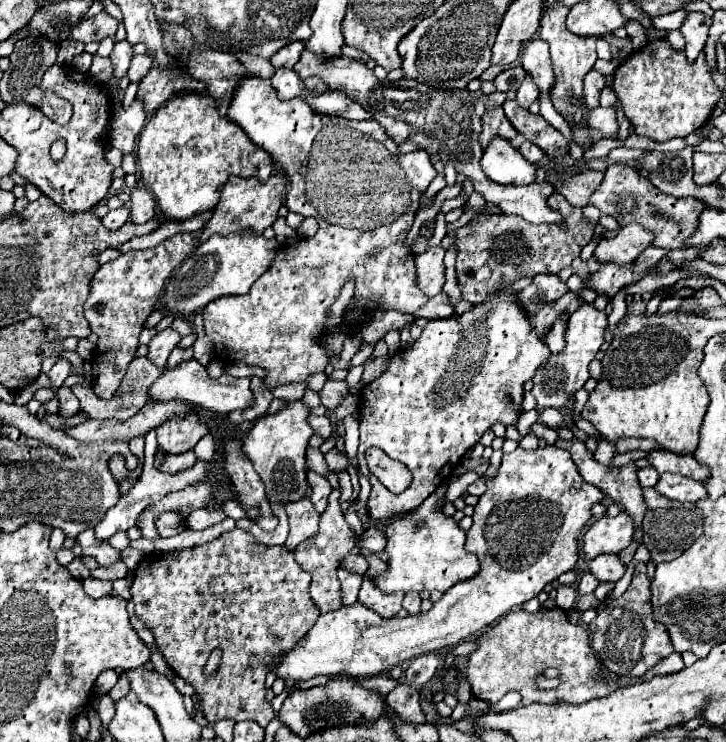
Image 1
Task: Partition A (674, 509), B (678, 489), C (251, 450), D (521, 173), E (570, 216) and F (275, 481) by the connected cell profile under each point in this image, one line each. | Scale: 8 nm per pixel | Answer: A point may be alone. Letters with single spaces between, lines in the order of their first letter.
A
B
C F
D
E

